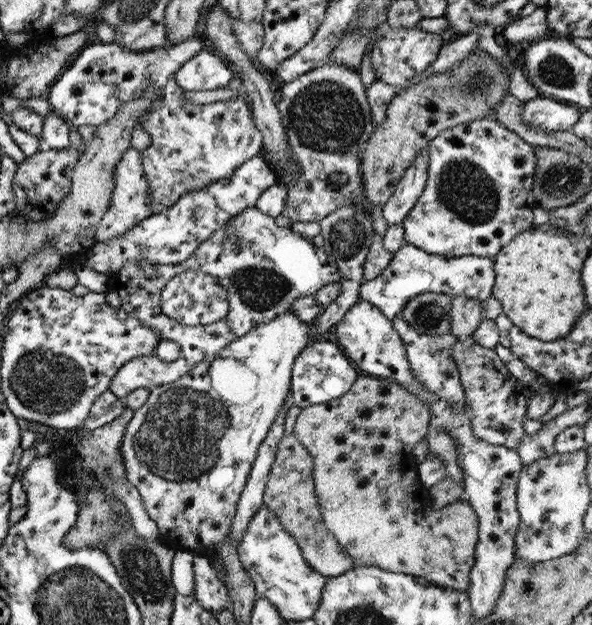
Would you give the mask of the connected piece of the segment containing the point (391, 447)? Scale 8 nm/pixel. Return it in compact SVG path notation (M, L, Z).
M367 375L356 378L348 394L342 395L340 398L301 408L293 434L296 436L296 439L300 440L300 443L303 443L303 446L312 456L315 492L317 493L323 522L328 531L344 547L357 566L379 567L384 571L415 575L417 578L427 579L433 586L448 588L450 591L469 593L471 584L469 580L470 572L475 562L476 544L478 543L479 517L465 497L457 502L449 503L440 509L434 508L428 489L421 484L418 477L418 464L412 458L411 451L416 443L425 439L425 435L429 430L430 420L427 403L422 402L420 398L410 394L400 384L392 380Z

